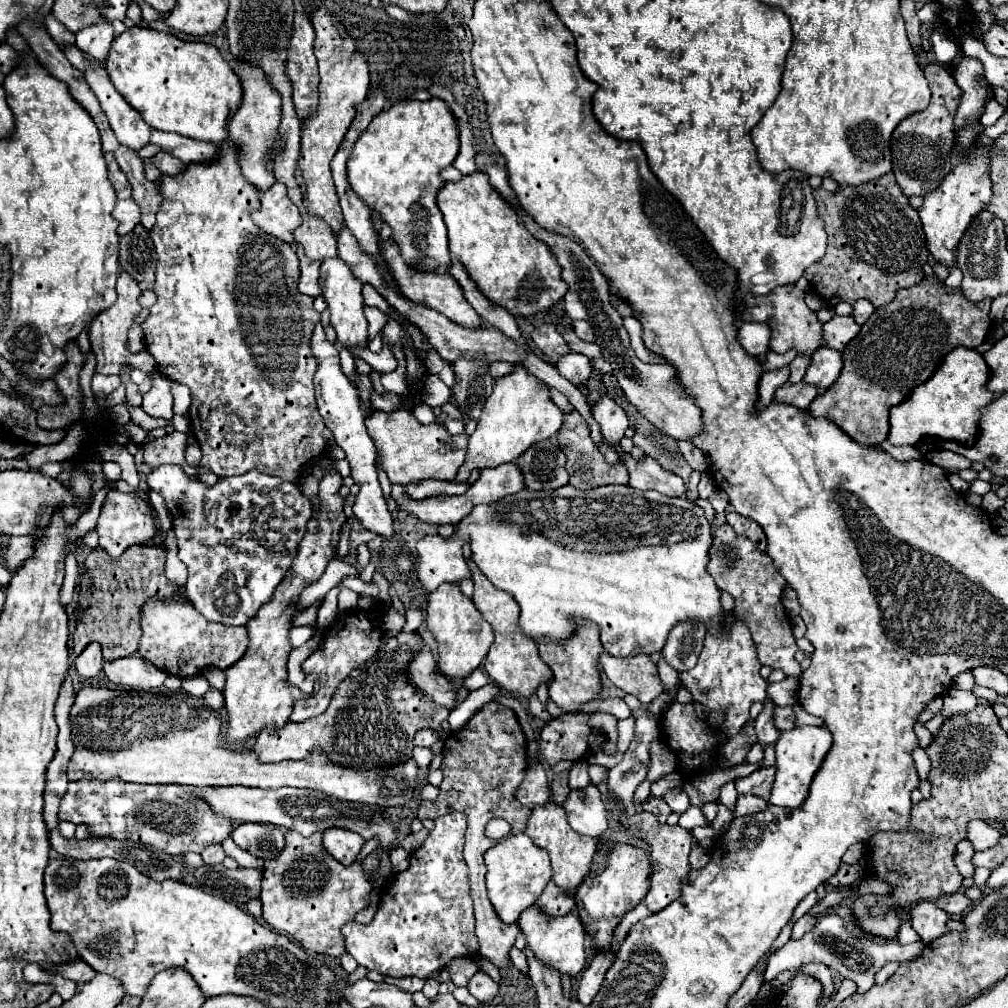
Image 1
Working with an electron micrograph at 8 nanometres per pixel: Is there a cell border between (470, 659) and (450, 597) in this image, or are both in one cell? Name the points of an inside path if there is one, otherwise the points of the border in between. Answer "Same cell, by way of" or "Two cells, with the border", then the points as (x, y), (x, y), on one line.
Same cell, by way of (471, 653), (453, 639)

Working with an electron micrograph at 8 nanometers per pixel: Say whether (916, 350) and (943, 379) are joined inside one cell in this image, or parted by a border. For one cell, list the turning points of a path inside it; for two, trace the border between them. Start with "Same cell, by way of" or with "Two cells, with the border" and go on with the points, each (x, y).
Two cells, with the border (894, 407), (899, 405), (899, 403), (904, 403), (918, 386), (932, 379), (938, 368), (944, 363), (945, 357), (953, 349), (959, 346), (975, 350)

